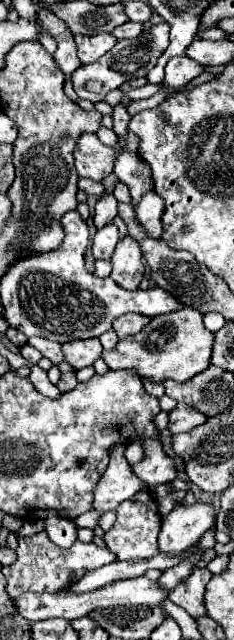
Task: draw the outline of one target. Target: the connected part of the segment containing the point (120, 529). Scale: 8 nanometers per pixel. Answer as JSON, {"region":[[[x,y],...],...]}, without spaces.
{"region":[[[143,488],[131,498],[129,502],[123,502],[117,508],[117,522],[111,530],[105,532],[103,540],[107,548],[117,556],[117,560],[135,560],[135,558],[151,558],[159,554],[157,536],[161,530],[161,516],[157,510],[157,502],[153,498],[153,492],[149,488]]]}

